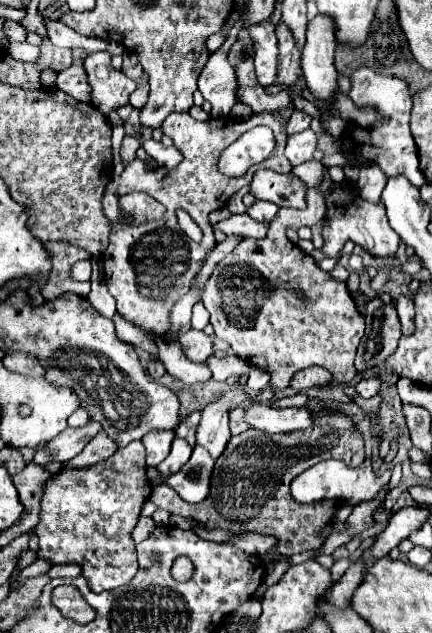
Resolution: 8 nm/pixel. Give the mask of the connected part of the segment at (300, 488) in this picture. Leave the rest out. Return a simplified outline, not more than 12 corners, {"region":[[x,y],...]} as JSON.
{"region":[[324,460],[292,480],[300,504],[374,500],[390,478]]}

